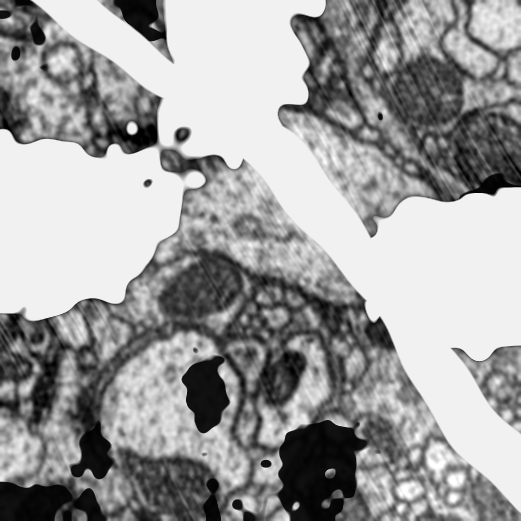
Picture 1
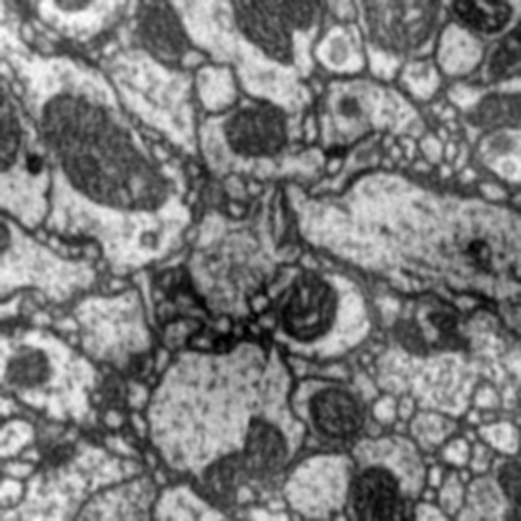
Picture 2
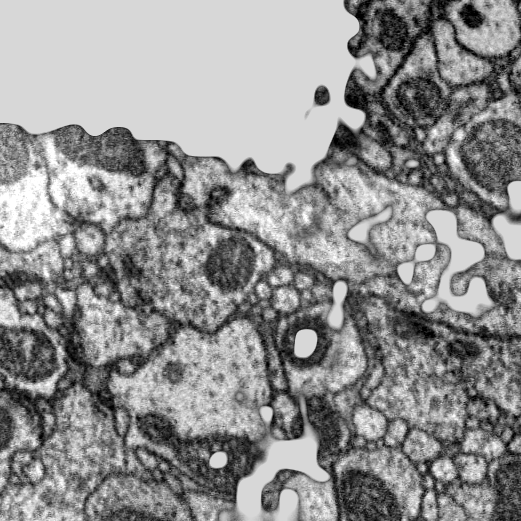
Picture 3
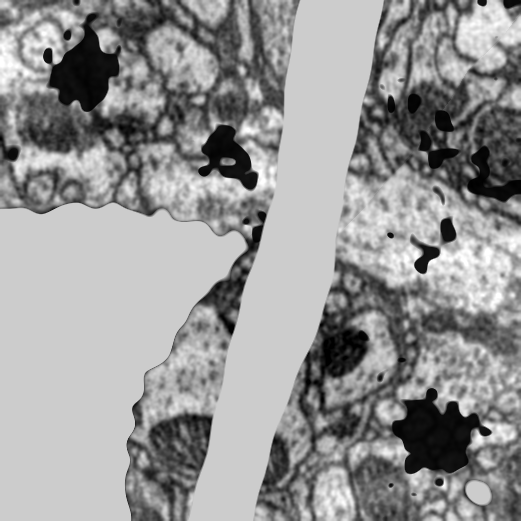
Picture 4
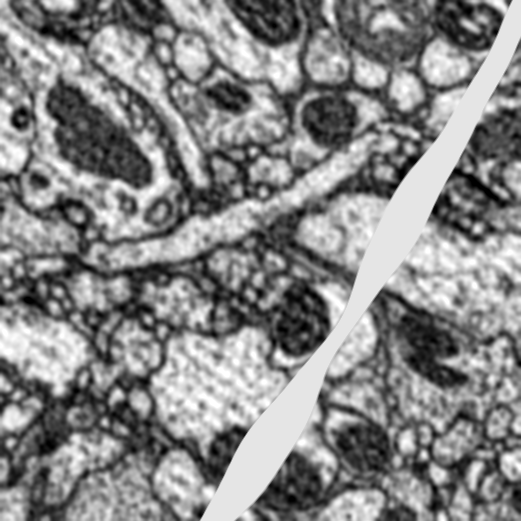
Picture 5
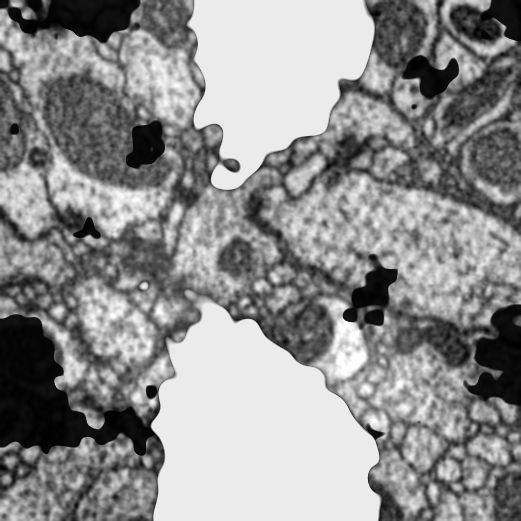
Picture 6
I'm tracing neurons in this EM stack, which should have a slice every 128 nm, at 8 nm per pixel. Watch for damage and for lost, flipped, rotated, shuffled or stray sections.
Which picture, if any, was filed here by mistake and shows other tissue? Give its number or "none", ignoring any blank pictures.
none

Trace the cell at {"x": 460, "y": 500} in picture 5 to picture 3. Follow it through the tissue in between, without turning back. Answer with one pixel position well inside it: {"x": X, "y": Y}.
{"x": 452, "y": 518}

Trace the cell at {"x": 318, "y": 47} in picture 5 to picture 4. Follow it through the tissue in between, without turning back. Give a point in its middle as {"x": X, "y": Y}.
{"x": 400, "y": 5}

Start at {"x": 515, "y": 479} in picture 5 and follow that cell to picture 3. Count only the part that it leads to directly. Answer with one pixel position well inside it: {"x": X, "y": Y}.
{"x": 478, "y": 442}

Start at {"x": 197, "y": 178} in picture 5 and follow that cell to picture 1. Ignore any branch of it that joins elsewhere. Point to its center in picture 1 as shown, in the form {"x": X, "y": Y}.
{"x": 126, "y": 86}

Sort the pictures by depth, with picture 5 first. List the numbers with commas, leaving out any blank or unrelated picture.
5, 2, 6, 3, 4, 1

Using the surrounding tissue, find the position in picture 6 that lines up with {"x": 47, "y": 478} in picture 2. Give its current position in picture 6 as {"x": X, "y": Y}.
{"x": 50, "y": 460}

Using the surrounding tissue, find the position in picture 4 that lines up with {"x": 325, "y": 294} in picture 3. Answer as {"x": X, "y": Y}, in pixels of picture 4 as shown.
{"x": 371, "y": 294}

